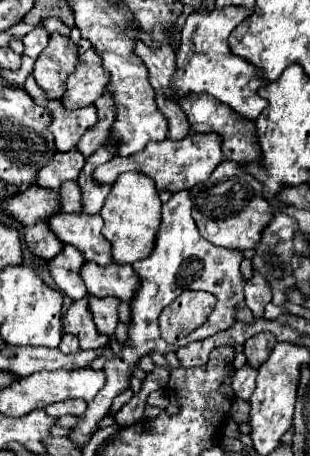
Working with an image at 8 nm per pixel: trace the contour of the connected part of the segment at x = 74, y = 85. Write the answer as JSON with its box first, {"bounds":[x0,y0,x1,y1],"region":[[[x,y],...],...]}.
{"bounds":[63,48,109,108],"region":[[[95,48],[79,54],[77,70],[67,78],[67,96],[63,96],[63,104],[67,108],[79,108],[93,104],[109,84],[109,72],[103,70],[101,58]]]}

